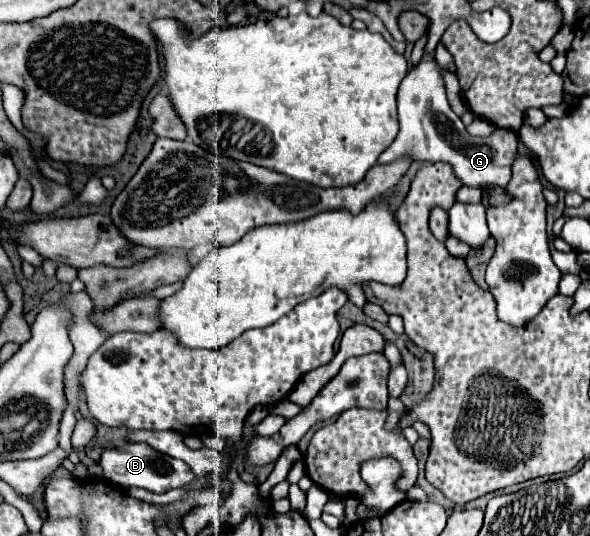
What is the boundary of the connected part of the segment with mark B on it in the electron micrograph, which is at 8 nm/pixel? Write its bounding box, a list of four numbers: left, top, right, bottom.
[99,443,195,493]

